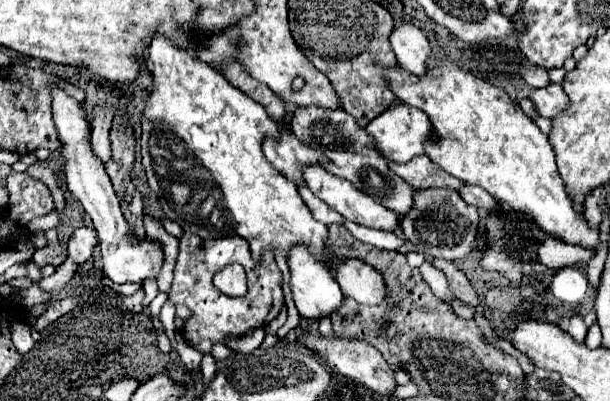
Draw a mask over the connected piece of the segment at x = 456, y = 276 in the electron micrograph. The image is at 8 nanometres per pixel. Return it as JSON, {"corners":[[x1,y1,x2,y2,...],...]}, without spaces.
{"corners":[[434,260,434,266,440,268,446,274,446,278,450,282,450,288,454,290,456,298,460,298,468,306,480,306,482,304,480,296,476,294,476,288,470,284,466,274,460,272,452,262,448,262,448,260]]}

